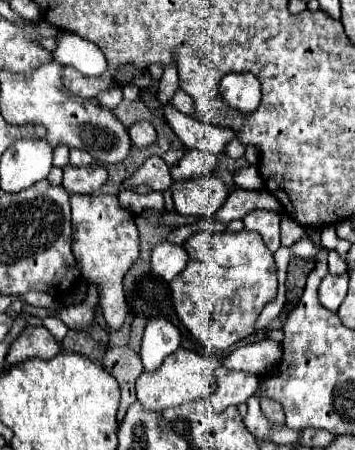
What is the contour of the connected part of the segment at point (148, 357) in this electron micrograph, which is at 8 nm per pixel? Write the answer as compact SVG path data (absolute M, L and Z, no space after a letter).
M151 319L145 327L143 343L141 343L141 351L139 351L143 367L147 371L155 371L159 367L159 363L163 363L163 359L179 347L181 347L179 329L173 323L169 323L167 319Z

